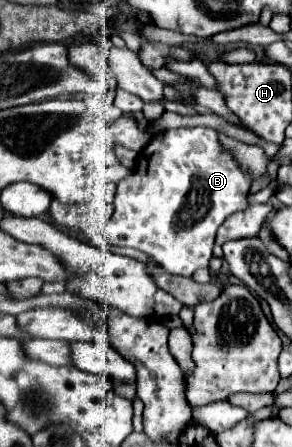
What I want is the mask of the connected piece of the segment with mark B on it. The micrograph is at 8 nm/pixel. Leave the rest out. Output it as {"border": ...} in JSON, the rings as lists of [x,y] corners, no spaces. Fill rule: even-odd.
{"border":[[[179,127],[163,131],[155,135],[153,141],[145,147],[133,173],[119,181],[115,195],[115,213],[107,223],[103,237],[111,245],[133,247],[149,253],[169,273],[191,277],[197,269],[209,267],[215,233],[221,223],[229,215],[247,209],[249,187],[249,173],[241,169],[239,161],[227,149],[223,149],[217,131],[209,127]]]}

